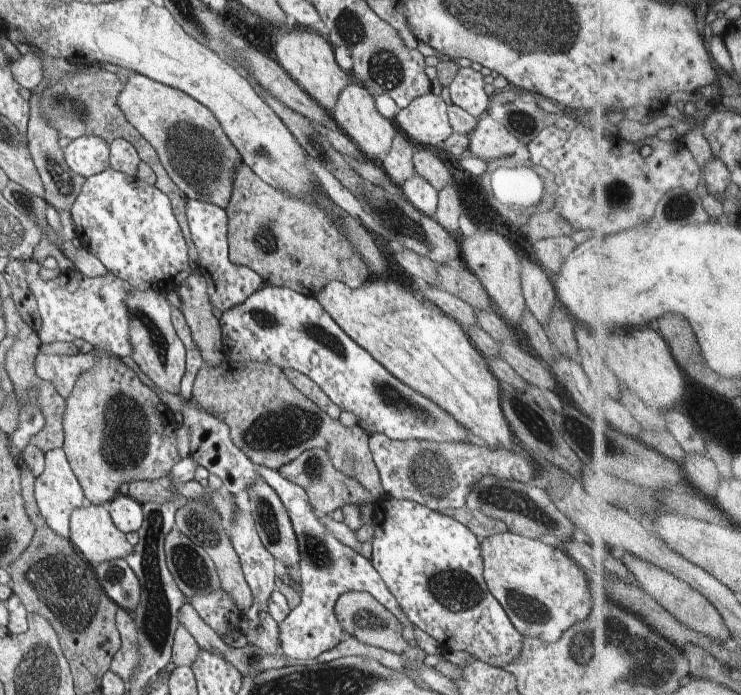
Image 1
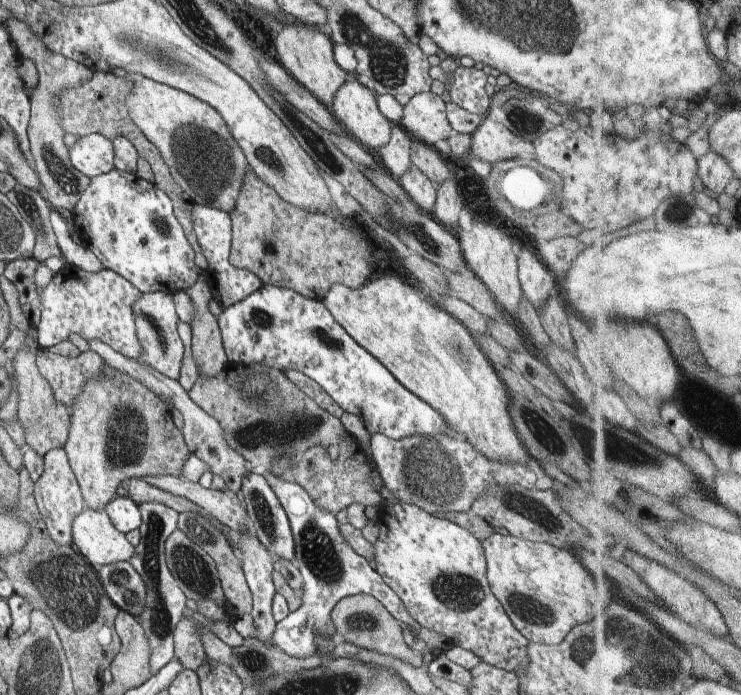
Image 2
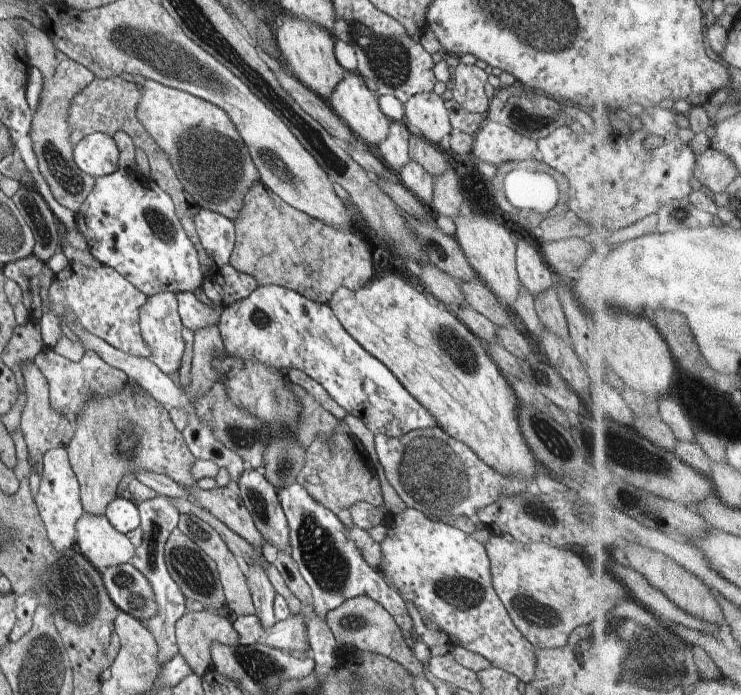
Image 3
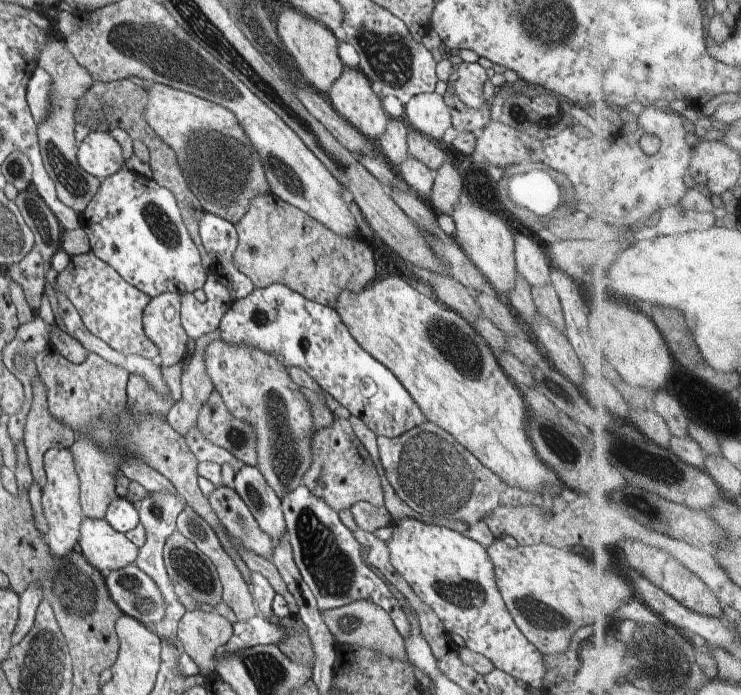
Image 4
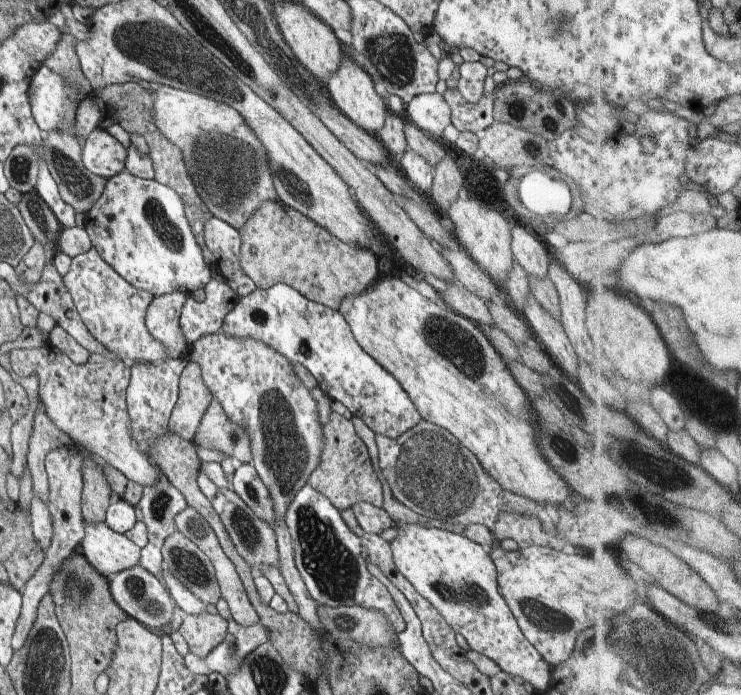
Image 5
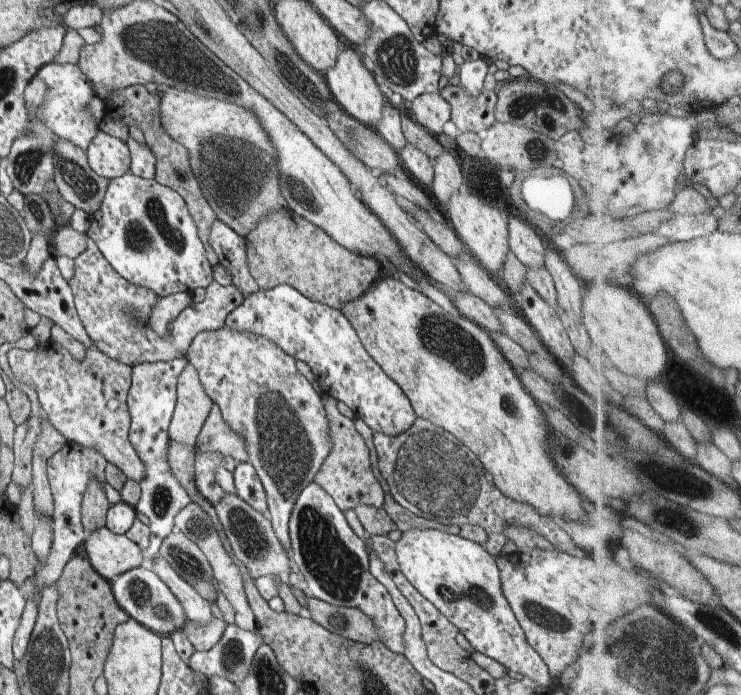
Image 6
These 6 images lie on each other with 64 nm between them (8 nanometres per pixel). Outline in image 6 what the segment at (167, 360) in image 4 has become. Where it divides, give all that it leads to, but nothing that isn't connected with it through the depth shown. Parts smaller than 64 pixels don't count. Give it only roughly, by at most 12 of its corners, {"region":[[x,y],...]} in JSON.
{"region":[[183,292],[158,297],[148,326],[164,337],[168,324],[191,304]]}

